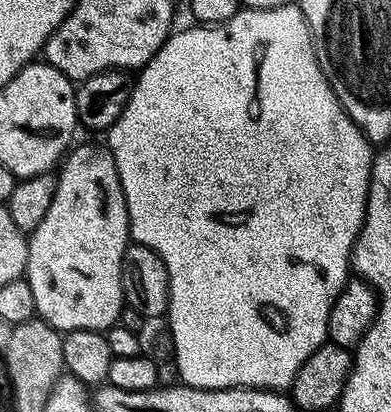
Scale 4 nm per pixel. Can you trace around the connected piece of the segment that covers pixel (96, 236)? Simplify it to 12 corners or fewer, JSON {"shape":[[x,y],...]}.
{"shape":[[105,145],[65,155],[28,238],[36,314],[115,325],[130,237]]}

